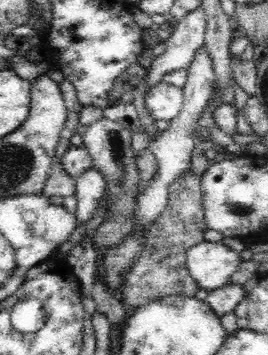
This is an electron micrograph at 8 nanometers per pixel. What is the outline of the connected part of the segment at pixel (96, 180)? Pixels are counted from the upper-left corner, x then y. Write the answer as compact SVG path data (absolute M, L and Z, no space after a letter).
M91 168L78 177L78 187L76 197L79 206L76 211L76 220L81 224L86 224L94 217L98 209L100 199L105 195L107 182L100 171Z

